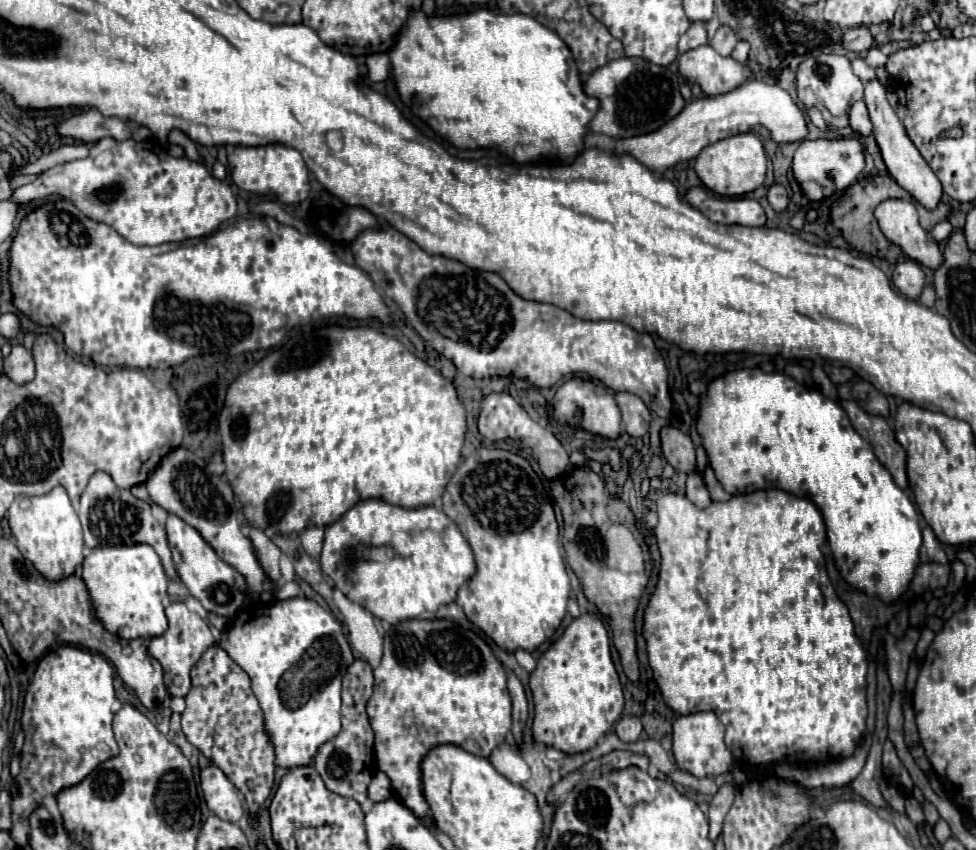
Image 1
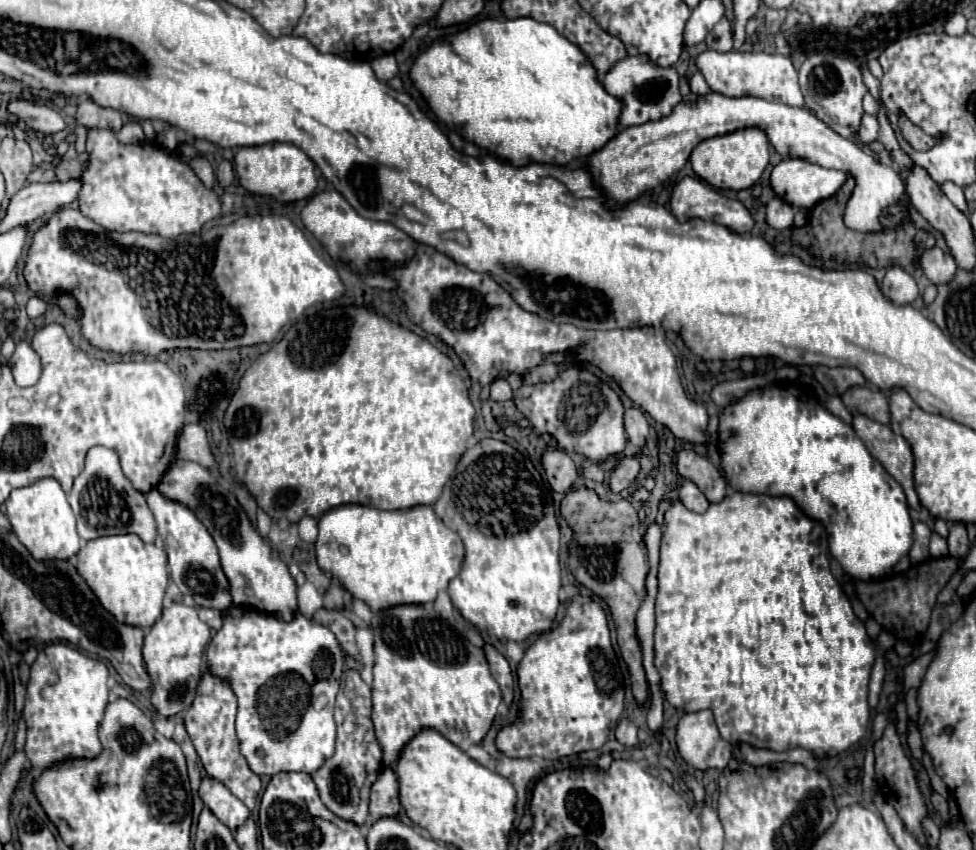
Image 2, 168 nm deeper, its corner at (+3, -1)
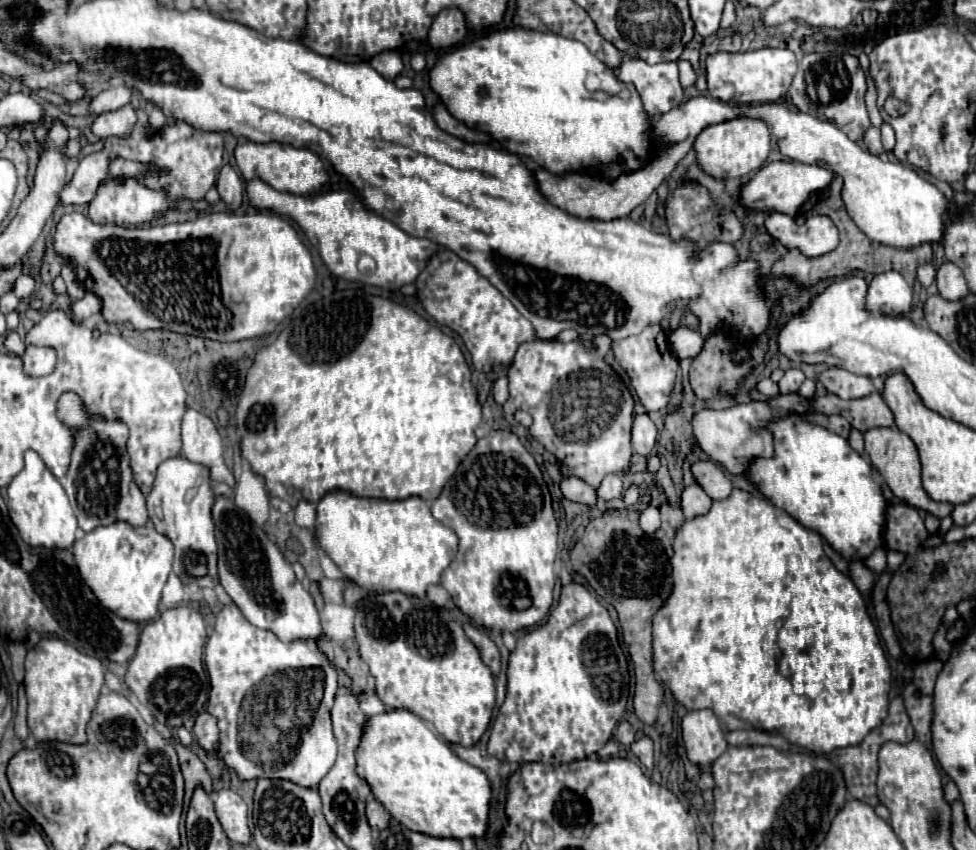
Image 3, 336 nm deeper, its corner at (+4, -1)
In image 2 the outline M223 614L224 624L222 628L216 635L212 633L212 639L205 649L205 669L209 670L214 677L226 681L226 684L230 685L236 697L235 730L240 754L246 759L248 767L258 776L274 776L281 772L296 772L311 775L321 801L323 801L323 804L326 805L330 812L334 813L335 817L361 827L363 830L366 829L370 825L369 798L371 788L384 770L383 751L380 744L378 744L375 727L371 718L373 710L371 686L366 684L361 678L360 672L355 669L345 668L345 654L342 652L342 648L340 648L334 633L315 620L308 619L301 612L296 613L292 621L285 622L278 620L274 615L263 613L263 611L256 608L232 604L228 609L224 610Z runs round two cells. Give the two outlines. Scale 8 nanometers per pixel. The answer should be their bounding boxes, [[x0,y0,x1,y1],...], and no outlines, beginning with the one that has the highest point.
[[205,604,345,776],[312,668,384,830]]

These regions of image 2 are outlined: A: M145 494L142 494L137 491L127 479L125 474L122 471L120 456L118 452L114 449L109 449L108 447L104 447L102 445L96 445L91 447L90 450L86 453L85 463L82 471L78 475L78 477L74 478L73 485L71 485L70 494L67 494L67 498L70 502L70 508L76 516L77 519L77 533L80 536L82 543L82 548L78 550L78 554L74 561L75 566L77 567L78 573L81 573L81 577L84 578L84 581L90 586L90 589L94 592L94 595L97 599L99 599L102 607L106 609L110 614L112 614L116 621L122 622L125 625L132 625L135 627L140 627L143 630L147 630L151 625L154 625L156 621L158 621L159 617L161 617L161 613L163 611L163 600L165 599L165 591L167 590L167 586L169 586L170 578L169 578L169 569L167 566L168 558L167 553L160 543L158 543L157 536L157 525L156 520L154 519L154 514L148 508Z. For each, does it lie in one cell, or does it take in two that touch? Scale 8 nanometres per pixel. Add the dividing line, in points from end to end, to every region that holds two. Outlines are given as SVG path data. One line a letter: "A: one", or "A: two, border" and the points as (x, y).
A: two, border (84, 542), (98, 536), (128, 532), (137, 534), (144, 541), (157, 542)

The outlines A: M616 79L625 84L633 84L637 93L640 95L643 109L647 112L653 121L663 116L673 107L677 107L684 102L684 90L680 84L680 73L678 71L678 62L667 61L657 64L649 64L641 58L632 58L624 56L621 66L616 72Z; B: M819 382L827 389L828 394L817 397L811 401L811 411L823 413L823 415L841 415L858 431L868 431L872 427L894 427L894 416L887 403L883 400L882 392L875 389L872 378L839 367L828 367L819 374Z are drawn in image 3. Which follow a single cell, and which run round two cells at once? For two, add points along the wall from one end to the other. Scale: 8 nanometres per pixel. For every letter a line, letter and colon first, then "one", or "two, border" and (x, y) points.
A: one
B: two, border (874, 392), (848, 399), (840, 398), (836, 394), (828, 394)

